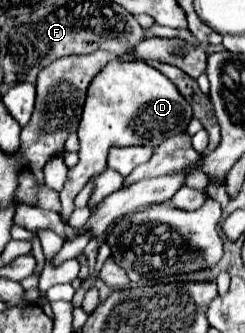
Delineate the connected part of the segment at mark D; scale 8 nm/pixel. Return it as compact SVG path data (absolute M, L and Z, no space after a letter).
M119 58L107 62L107 66L93 78L87 92L83 116L77 130L81 142L79 164L69 168L69 182L65 182L65 190L59 194L61 222L69 220L71 212L75 210L75 196L83 190L83 186L107 168L109 148L137 144L151 148L159 146L165 138L173 138L185 132L191 118L193 110L177 86L173 86L169 78L165 78L147 62L127 62Z

